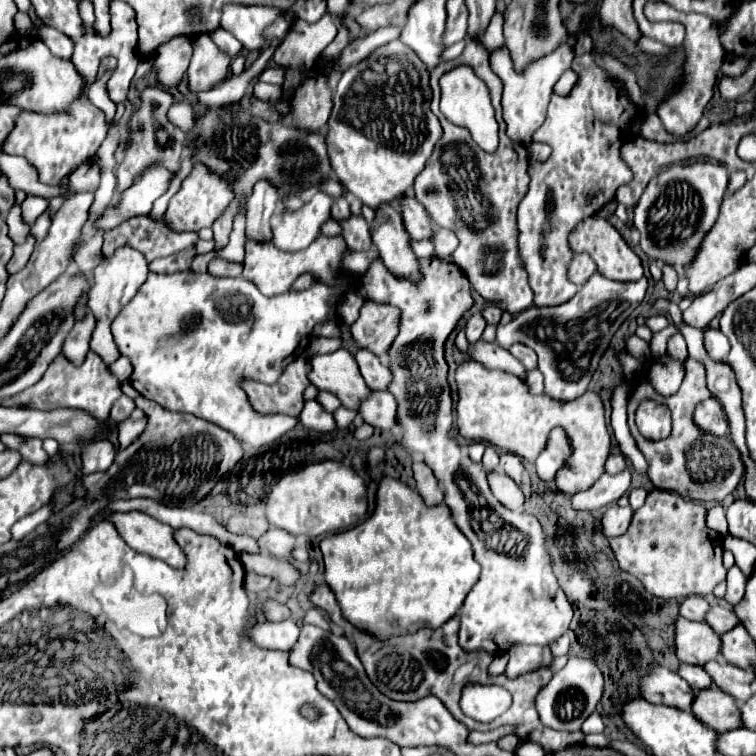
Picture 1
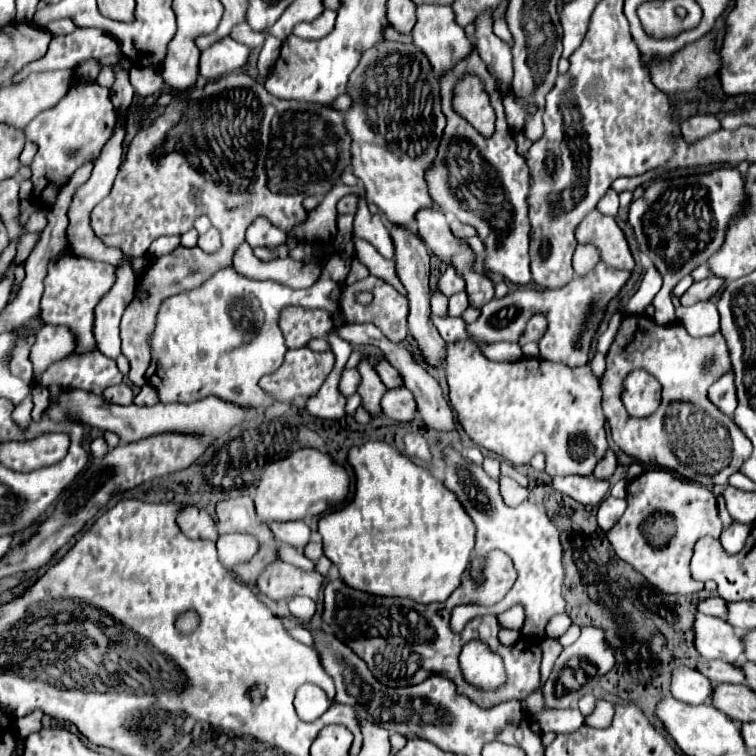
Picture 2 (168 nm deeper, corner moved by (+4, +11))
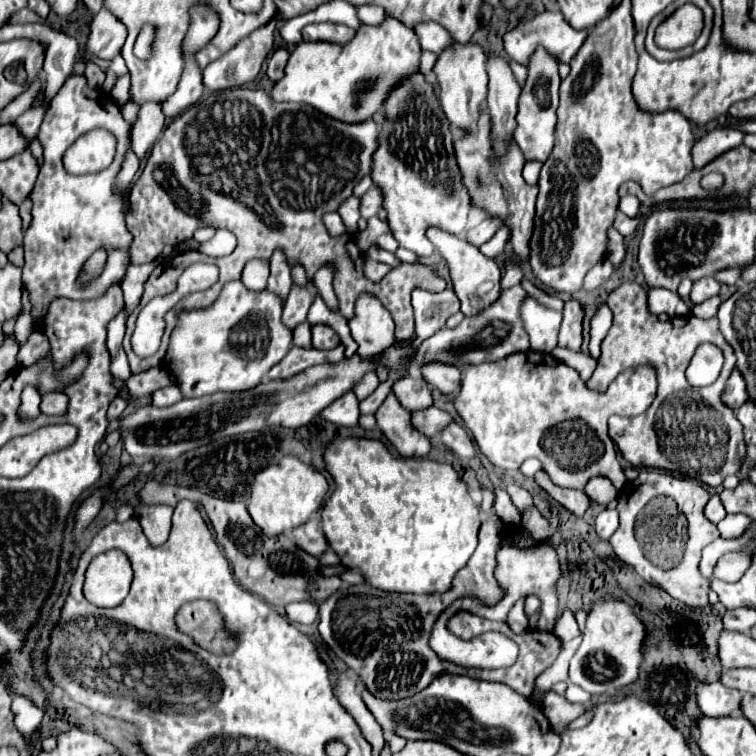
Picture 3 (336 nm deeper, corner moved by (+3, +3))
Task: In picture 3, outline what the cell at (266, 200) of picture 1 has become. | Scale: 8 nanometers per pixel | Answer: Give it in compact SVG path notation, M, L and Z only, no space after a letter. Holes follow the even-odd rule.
M276 251L270 259L270 279L268 279L268 291L276 293L282 301L286 301L288 291L292 287L292 277L290 277L290 267L286 263L286 257Z

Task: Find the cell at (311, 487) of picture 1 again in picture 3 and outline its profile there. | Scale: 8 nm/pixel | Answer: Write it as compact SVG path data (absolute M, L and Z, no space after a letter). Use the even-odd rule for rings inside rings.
M284 457L278 465L270 465L254 477L248 513L268 537L276 537L306 523L308 517L322 505L326 493L328 481L322 473L318 473L312 465L302 463L298 457Z

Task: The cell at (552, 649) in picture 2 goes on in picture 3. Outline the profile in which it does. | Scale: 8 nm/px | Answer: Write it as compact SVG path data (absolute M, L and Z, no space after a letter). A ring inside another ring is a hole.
M548 691L544 697L544 715L550 719L552 727L556 733L564 733L566 727L580 715L584 713L584 705L572 705L564 697L556 695L554 691Z

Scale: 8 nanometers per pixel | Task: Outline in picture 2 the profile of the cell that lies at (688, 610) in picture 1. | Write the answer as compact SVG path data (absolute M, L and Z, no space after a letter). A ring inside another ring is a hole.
M719 595L707 597L707 599L703 599L703 601L697 603L697 611L705 613L705 615L713 615L713 617L725 619L725 601Z

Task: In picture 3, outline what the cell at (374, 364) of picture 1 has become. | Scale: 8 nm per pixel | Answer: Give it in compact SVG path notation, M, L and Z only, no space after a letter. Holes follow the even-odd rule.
M402 377L392 385L392 391L402 403L402 407L408 411L422 411L432 405L432 393L424 377L416 377L416 383L412 377Z

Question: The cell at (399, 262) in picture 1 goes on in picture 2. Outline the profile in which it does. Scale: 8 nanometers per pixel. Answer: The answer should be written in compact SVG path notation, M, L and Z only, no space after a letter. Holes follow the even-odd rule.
M391 225L391 239L395 245L395 269L397 269L397 277L401 279L403 287L407 289L407 299L409 299L409 333L415 337L415 341L419 343L425 359L429 365L441 365L441 355L445 353L445 341L441 339L441 335L437 333L435 325L431 323L431 307L429 307L429 299L431 299L431 289L429 289L429 253L425 249L425 243L411 231L411 229L401 229L401 225Z

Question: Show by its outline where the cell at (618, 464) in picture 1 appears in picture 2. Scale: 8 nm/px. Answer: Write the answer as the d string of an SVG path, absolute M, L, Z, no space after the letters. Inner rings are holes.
M607 449L605 457L597 463L597 467L593 471L593 477L597 477L597 479L609 479L615 473L615 469L617 469L617 457L615 457L613 449Z

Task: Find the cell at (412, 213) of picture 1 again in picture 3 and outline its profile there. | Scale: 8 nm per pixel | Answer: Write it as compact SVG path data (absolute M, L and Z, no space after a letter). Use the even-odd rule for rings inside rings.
M428 229L426 235L438 247L438 251L444 255L448 263L454 291L456 291L456 297L460 299L460 311L466 317L480 313L500 297L500 267L494 263L494 259L480 253L476 245L470 245L468 241L462 241L450 233L442 233L440 229ZM482 287L486 287L486 291L482 291Z

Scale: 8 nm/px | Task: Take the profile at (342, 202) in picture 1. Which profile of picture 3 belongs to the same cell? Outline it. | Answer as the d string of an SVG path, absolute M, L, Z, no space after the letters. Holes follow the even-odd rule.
M370 187L370 191L362 197L362 217L370 219L374 215L378 215L378 211L382 209L382 191L378 191L378 187Z

